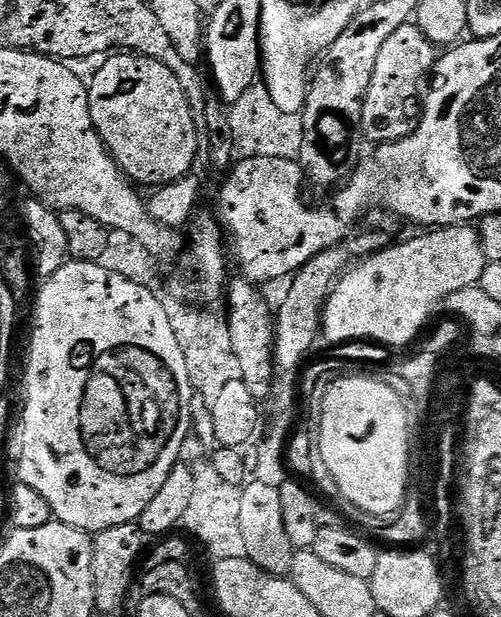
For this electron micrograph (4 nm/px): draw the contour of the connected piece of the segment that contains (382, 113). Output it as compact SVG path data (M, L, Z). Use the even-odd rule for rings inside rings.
M409 22L394 31L380 48L373 78L364 98L363 117L378 122L382 130L378 131L377 141L388 143L396 140L402 132L400 120L406 110L406 101L413 98L418 84L435 69L438 59L437 47L432 44L414 22Z

